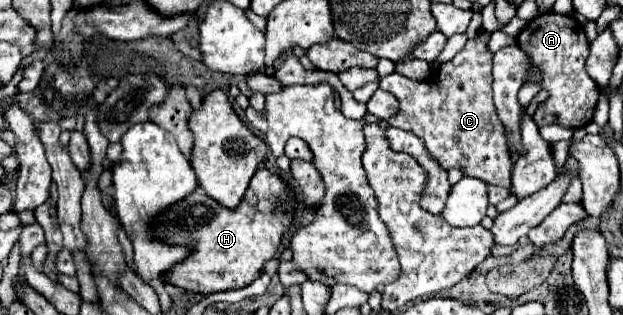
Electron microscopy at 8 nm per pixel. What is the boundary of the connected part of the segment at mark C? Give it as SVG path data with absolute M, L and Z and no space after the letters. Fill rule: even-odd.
M480 33L478 37L466 41L464 49L448 63L442 63L438 73L430 77L428 81L412 81L398 73L392 73L380 81L382 89L392 93L398 99L398 113L388 119L392 127L404 129L414 133L424 141L426 151L432 155L432 159L438 161L438 165L444 171L460 169L468 177L482 179L488 185L500 185L510 187L510 171L512 171L512 159L506 151L506 135L502 131L502 123L498 123L498 115L494 115L494 103L492 103L492 53L488 51L490 33Z

